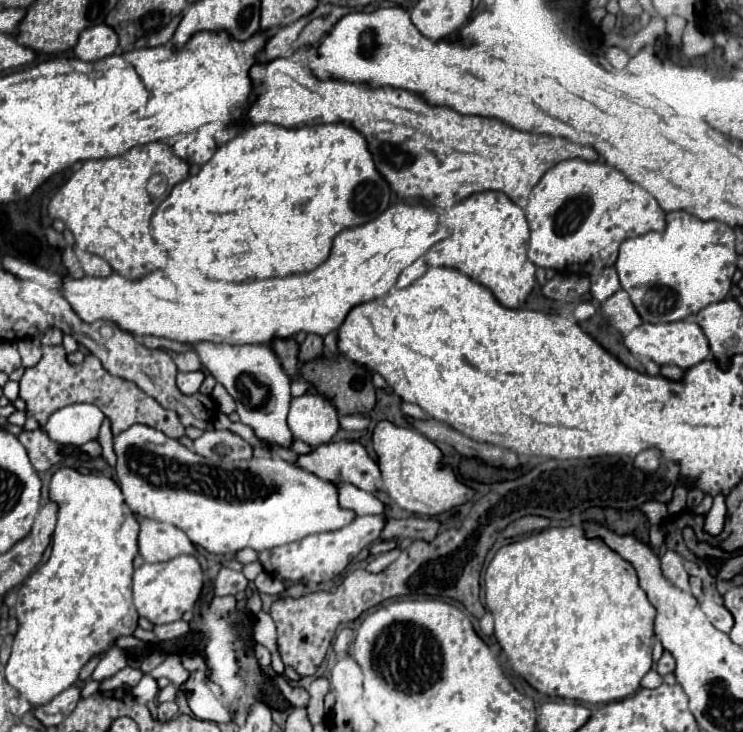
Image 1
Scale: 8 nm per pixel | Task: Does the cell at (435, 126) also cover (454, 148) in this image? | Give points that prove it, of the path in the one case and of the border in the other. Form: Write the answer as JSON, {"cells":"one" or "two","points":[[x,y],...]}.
{"cells":"one","points":[[442,123]]}

